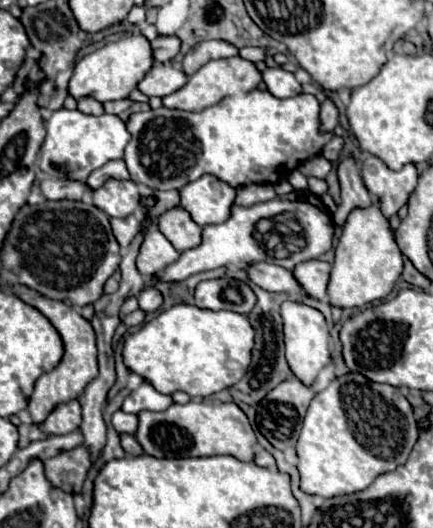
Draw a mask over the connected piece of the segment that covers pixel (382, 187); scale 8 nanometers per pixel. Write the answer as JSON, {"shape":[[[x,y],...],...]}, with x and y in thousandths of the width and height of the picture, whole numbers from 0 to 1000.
{"shape":[[[852,294],[843,301],[834,331],[852,366],[880,381],[880,400],[894,411],[917,403],[940,384],[963,350],[963,320],[954,309],[931,313],[921,324],[908,324],[866,294]]]}

